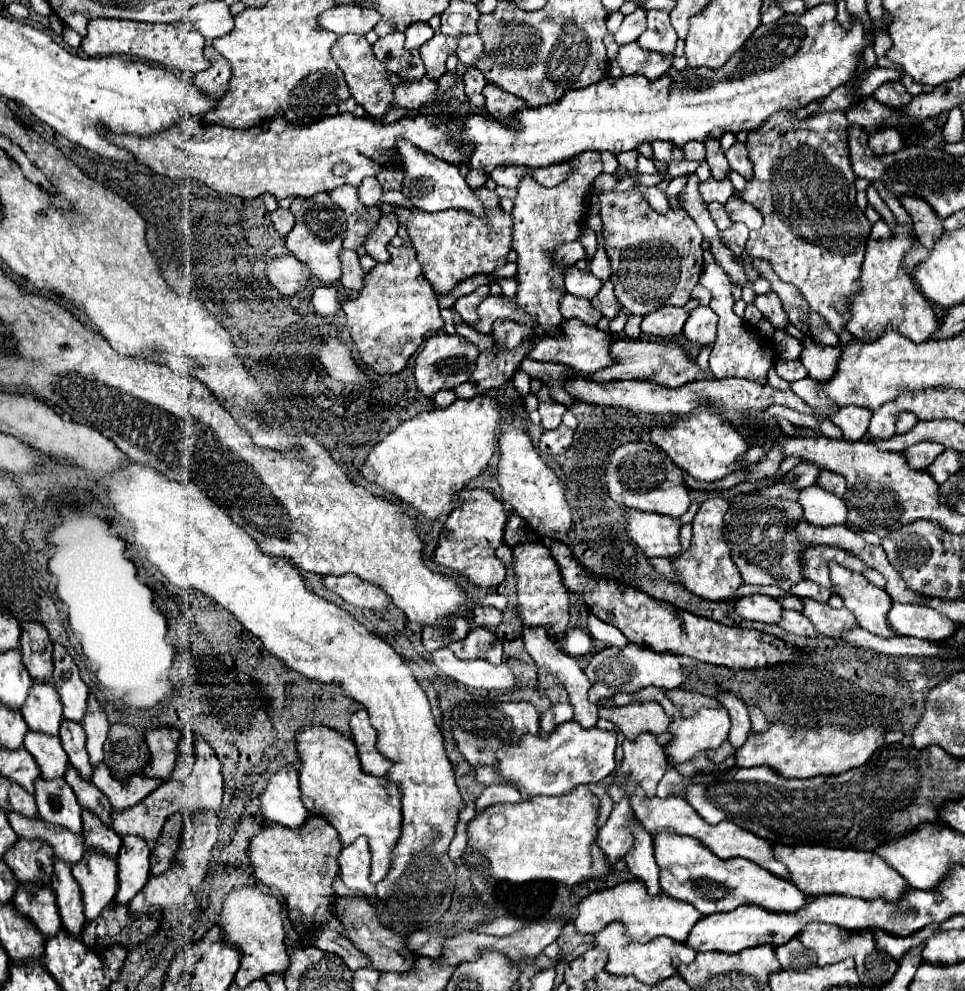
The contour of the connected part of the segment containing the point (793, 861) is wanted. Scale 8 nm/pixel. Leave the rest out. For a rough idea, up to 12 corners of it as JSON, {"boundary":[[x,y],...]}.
{"boundary":[[774,845],[806,895],[896,901],[908,883],[874,853]]}

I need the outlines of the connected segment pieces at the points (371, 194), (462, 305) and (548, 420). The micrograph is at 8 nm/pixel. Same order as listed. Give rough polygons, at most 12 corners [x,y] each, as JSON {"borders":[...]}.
{"borders":[[[376,177],[358,185],[360,203],[372,207],[380,203],[382,187]],[[486,285],[456,301],[454,309],[468,325],[478,319],[476,307],[490,295]],[[544,385],[536,395],[544,429],[556,429],[562,423],[564,407],[548,397]]]}

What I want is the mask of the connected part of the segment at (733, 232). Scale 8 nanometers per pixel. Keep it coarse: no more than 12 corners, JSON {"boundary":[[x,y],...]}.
{"boundary":[[734,223],[722,235],[722,243],[734,255],[744,253],[748,227]]}

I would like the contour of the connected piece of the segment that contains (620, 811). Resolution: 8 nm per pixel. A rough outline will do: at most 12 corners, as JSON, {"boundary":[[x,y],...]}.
{"boundary":[[630,801],[614,805],[598,831],[596,845],[608,863],[620,861],[632,847],[628,831]]}

